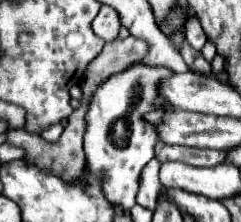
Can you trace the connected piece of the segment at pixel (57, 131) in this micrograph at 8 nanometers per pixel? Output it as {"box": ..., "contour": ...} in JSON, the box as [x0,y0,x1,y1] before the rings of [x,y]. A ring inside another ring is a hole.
{"box":[40,124,62,142],"contour":[[[52,124],[52,126],[46,126],[46,128],[42,128],[42,132],[40,132],[40,136],[44,138],[44,140],[48,140],[48,142],[56,142],[58,138],[60,138],[60,134],[62,134],[62,124]]]}

